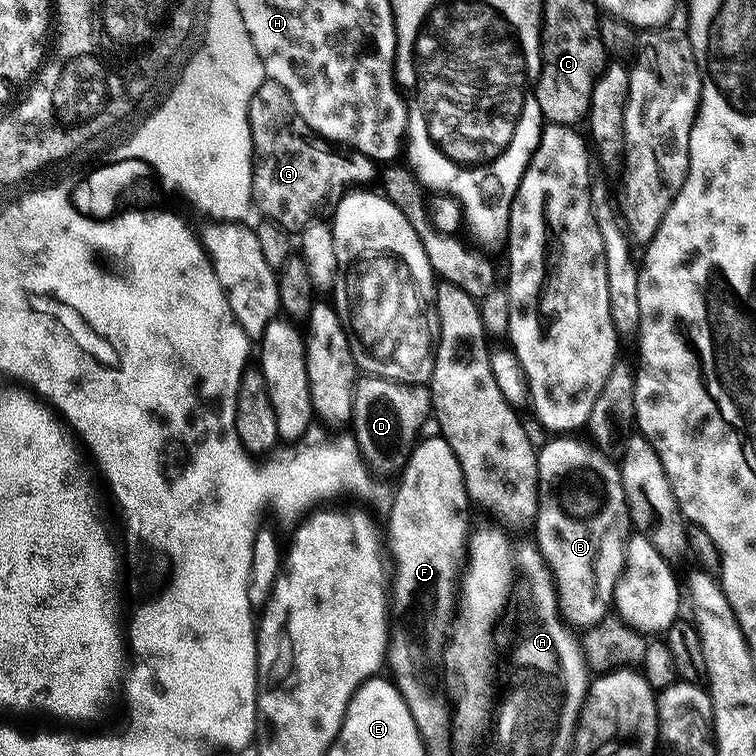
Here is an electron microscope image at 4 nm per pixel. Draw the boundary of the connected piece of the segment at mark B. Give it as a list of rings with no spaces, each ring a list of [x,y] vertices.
[[[552,438],[546,446],[538,449],[536,461],[540,501],[534,521],[534,543],[540,549],[548,571],[552,573],[556,603],[564,623],[573,629],[583,630],[603,620],[613,607],[612,591],[616,588],[624,564],[624,524],[626,528],[629,518],[617,461],[583,439],[572,439],[576,438]]]

